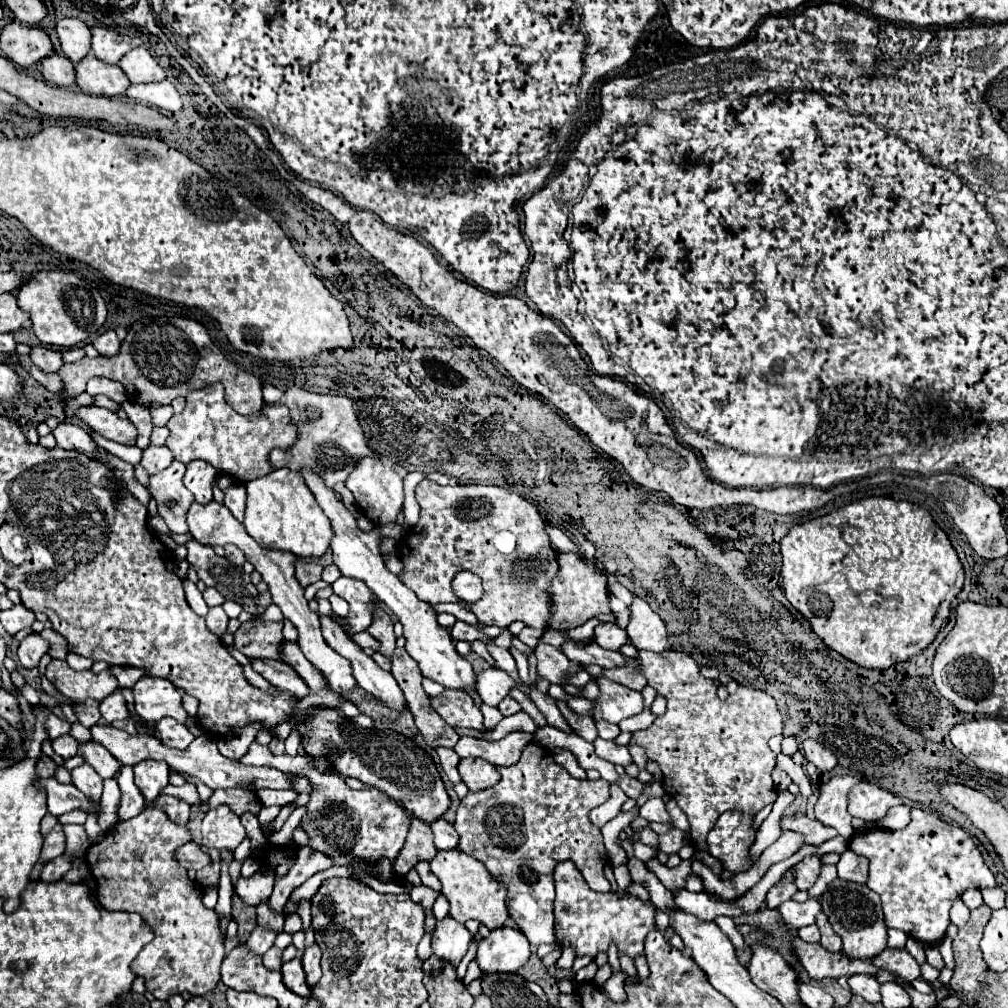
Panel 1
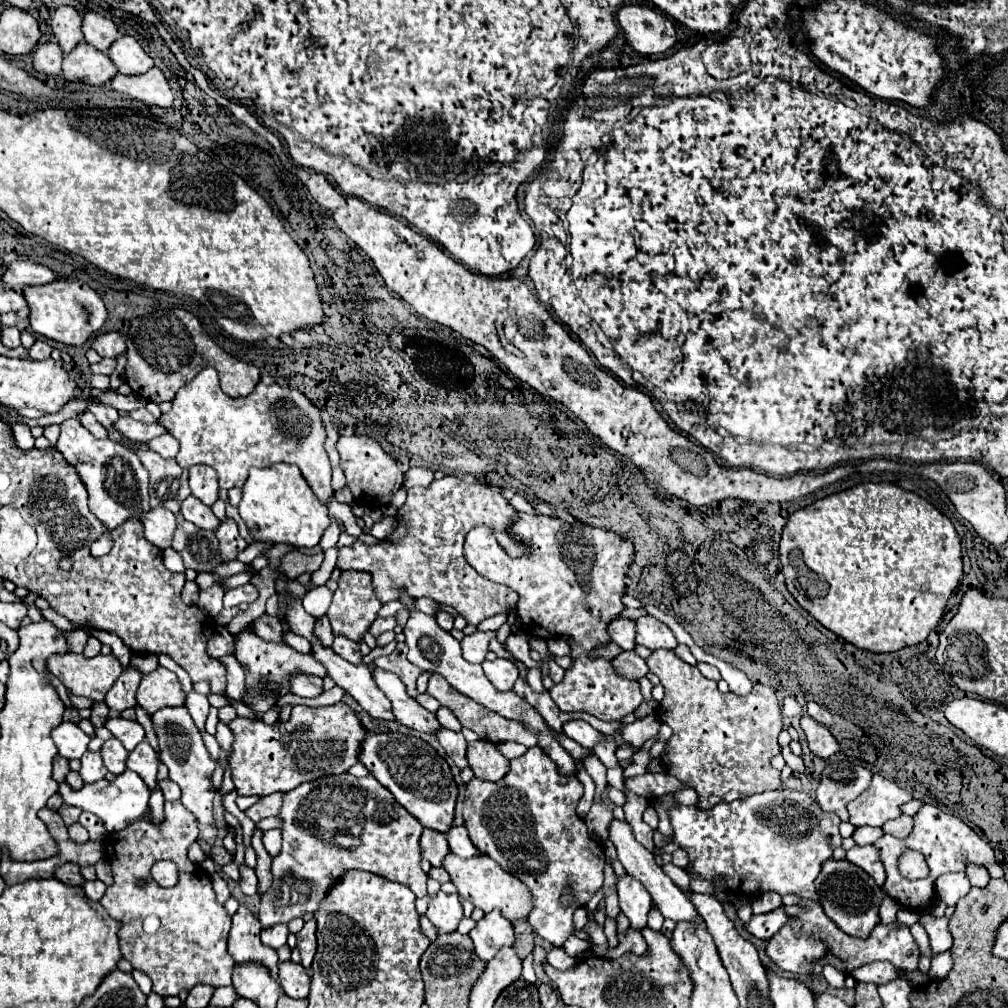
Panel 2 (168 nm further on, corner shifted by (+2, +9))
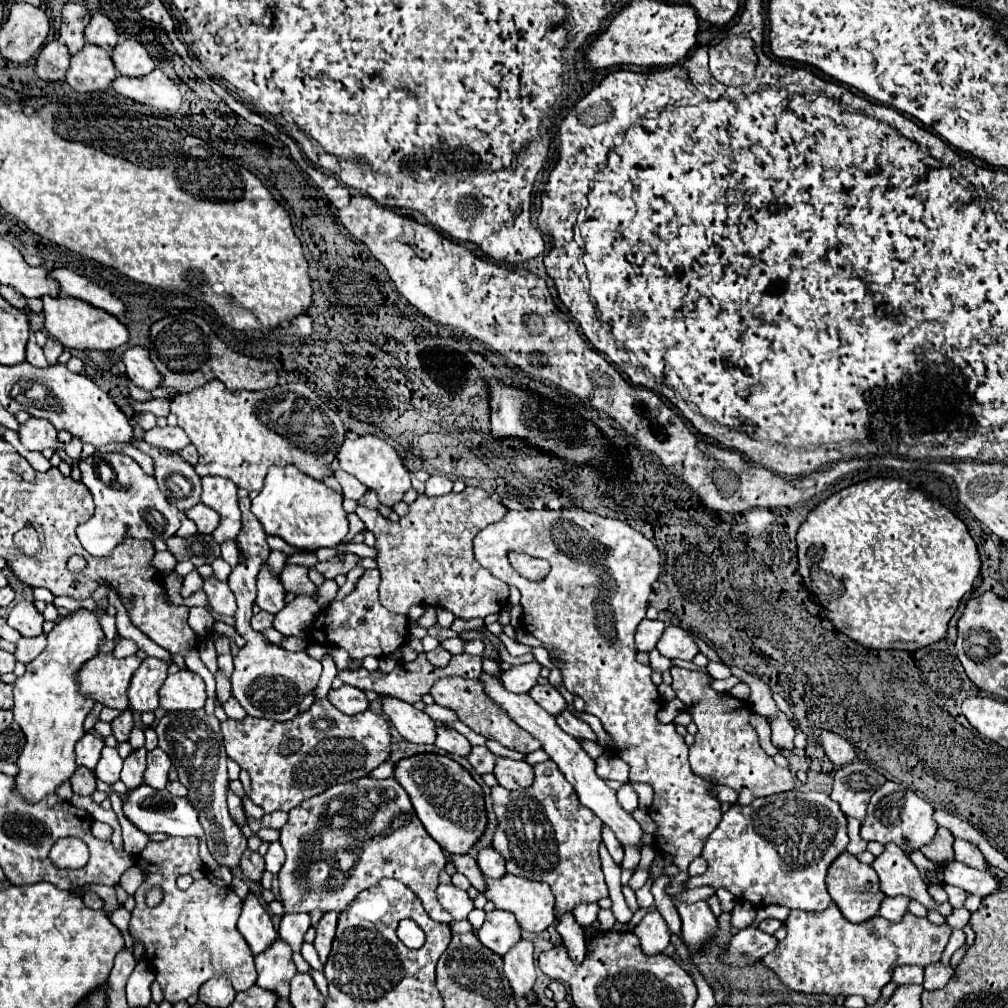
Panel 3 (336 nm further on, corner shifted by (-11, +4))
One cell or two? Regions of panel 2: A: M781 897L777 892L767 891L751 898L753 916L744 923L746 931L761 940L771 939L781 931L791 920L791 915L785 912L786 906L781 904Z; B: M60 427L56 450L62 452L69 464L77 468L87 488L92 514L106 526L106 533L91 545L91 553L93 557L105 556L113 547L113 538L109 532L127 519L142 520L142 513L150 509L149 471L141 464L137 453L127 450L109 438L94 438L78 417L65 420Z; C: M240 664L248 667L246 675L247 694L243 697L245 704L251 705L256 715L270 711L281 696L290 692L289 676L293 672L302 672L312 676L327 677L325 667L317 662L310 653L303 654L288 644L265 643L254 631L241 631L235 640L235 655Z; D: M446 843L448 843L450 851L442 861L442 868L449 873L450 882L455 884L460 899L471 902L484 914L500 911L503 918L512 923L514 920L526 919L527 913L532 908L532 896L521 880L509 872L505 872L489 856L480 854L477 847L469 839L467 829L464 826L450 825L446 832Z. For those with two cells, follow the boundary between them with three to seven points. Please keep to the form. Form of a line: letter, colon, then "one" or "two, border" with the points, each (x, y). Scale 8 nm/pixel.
A: two, border (781, 905), (765, 913), (755, 913), (753, 915)
B: one
C: one
D: two, border (449, 851), (456, 853), (460, 857), (479, 854)

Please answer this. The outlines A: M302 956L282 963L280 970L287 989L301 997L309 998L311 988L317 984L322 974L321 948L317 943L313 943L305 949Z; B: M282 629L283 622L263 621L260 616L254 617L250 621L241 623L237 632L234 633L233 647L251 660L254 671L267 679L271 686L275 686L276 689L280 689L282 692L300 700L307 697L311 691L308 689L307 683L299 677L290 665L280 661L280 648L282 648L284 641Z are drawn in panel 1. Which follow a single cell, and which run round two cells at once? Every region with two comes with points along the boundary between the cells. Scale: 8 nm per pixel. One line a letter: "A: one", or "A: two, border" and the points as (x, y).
A: two, border (300, 958), (305, 974), (305, 982), (310, 988)
B: two, border (279, 659), (254, 658), (251, 660)

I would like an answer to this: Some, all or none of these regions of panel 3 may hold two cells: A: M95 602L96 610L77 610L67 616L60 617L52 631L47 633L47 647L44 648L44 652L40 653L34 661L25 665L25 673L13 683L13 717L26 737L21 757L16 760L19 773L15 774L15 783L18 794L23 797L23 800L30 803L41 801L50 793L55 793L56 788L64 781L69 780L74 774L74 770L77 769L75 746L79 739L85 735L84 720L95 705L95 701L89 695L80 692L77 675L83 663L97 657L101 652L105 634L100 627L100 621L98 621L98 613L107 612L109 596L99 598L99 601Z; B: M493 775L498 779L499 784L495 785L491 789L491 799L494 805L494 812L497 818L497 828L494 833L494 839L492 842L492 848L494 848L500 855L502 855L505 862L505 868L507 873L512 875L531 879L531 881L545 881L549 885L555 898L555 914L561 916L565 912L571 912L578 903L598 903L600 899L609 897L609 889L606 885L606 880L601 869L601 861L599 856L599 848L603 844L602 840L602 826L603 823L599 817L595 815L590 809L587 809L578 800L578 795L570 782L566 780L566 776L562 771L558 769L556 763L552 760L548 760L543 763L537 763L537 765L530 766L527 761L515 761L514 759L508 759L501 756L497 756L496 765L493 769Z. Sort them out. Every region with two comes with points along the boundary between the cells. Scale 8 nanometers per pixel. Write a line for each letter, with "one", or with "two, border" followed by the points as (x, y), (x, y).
A: one
B: two, border (533, 766), (534, 778), (530, 786), (508, 789), (499, 785)

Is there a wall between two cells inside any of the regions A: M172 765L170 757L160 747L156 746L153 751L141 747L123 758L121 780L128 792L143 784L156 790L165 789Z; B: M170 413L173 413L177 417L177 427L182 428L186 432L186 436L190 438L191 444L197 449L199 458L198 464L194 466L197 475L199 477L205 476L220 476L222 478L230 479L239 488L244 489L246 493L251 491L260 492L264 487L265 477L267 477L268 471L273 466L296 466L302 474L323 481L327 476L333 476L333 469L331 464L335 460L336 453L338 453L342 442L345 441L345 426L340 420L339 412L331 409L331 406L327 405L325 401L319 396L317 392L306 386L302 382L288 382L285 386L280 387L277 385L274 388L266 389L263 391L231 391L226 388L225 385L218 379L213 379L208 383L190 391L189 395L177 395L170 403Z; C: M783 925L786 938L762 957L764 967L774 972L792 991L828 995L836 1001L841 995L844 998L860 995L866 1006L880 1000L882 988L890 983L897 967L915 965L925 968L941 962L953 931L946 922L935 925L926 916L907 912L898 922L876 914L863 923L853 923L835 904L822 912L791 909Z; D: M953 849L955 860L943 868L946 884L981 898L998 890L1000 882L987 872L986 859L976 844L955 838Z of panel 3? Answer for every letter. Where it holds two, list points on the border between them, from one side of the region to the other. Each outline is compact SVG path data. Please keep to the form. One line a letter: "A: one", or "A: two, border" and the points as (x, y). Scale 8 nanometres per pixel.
A: two, border (147, 751), (146, 767), (143, 775), (145, 783)
B: one
C: one
D: two, border (955, 860), (957, 859), (986, 871)

